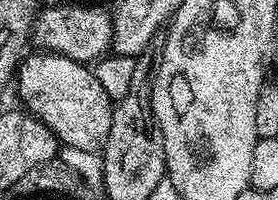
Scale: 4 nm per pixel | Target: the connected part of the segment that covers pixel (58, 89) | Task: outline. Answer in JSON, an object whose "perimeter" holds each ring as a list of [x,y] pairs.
{"perimeter":[[[36,51],[33,54],[33,57],[25,56],[18,69],[20,97],[24,100],[23,108],[42,122],[53,133],[61,146],[91,153],[103,150],[110,135],[114,103],[106,95],[106,91],[102,91],[102,83],[98,83],[95,72],[87,64],[63,57],[61,53]]]}

